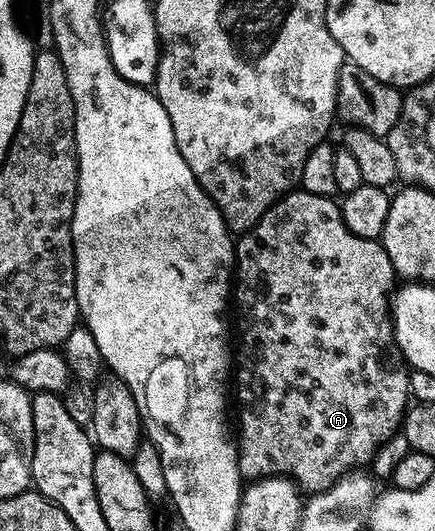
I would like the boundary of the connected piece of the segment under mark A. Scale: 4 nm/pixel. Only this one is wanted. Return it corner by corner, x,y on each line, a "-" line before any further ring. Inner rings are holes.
291,190
286,193
282,199
276,201
271,208
256,222
256,226
250,229
237,241
236,244
236,300
238,296
238,308
242,311
242,345
239,346
238,352
242,355
242,369
238,372
238,420
242,423
242,429
237,429
236,443
238,445
238,470
240,474
250,482
259,478
267,478
269,476
284,476
294,481
303,493
313,494
324,491
326,488
332,487
342,476
353,473
355,470
362,470
373,461
377,455
379,448
386,443
391,436
399,431
400,425
406,415
406,409
411,403
410,395
410,373
411,369
407,365
407,360
402,356
401,348
397,344
394,336
394,321
391,315
392,296
395,291
396,273
392,262
388,258
388,254
384,250
384,246
378,240
369,240
368,238
360,238
356,234
352,234
352,230
346,228
346,223
342,217
342,209
329,196
321,196
320,194
312,194
301,190

